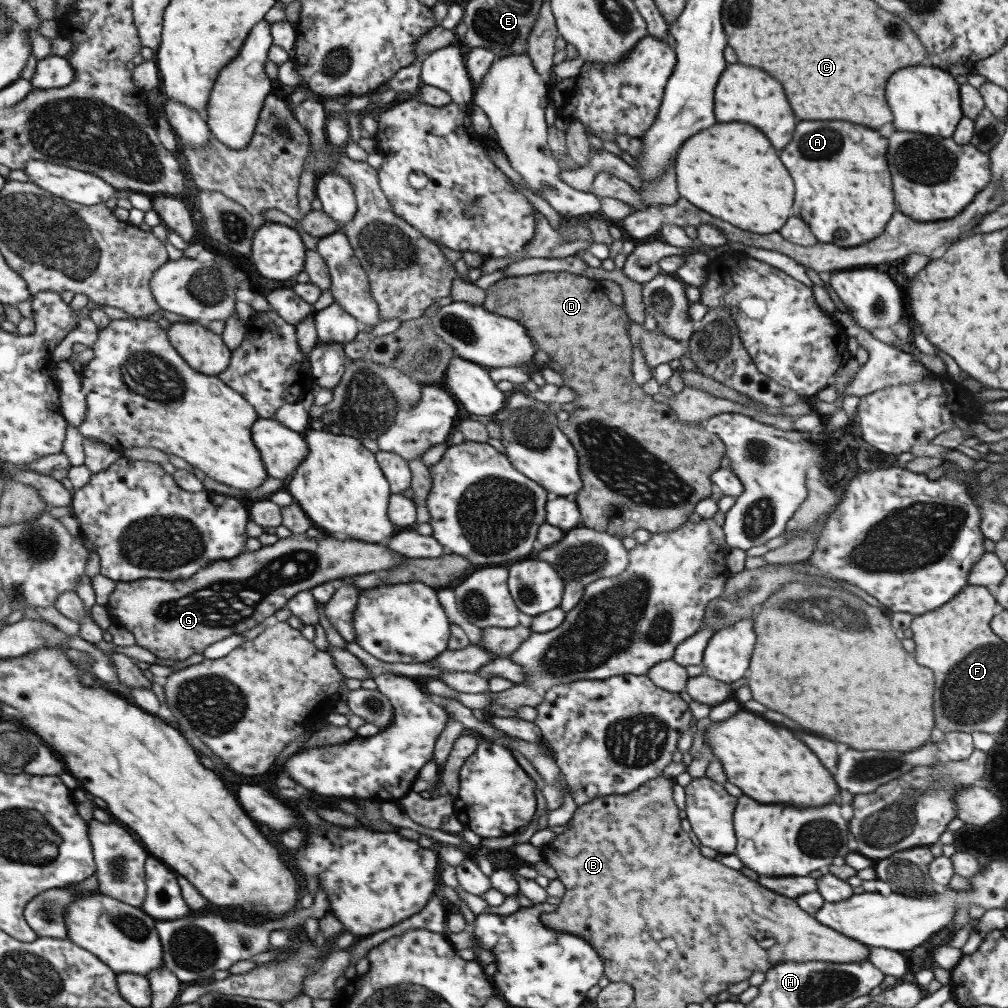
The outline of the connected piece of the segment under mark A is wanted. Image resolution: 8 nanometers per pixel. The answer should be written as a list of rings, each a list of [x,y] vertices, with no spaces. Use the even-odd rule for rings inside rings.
[[[825,120],[799,122],[793,140],[779,154],[797,190],[793,216],[799,216],[817,240],[840,247],[857,246],[861,240],[879,236],[895,211],[885,150],[887,139],[863,126]]]

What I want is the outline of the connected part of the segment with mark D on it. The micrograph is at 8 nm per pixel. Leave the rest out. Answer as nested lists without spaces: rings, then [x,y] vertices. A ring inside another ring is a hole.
[[[538,272],[527,276],[503,277],[484,291],[486,295],[481,306],[493,314],[512,318],[513,322],[523,326],[526,329],[528,338],[532,338],[533,346],[536,346],[536,350],[541,350],[541,354],[548,354],[549,358],[553,358],[553,362],[557,362],[557,366],[561,366],[560,377],[563,379],[564,386],[577,391],[576,397],[572,400],[573,410],[575,411],[569,414],[567,420],[557,421],[557,426],[559,426],[560,431],[568,438],[569,442],[573,444],[573,448],[577,452],[579,474],[581,474],[581,490],[575,494],[575,504],[577,504],[577,508],[581,512],[579,525],[595,531],[604,531],[614,538],[623,539],[630,537],[638,528],[642,528],[651,534],[675,531],[675,528],[685,524],[689,514],[694,511],[695,504],[702,498],[707,498],[711,495],[713,484],[710,481],[710,474],[720,468],[719,460],[724,454],[724,444],[717,436],[704,429],[705,423],[681,424],[669,406],[653,401],[652,396],[646,395],[641,391],[641,385],[652,377],[651,370],[644,363],[640,348],[638,348],[638,345],[633,345],[632,338],[627,333],[626,329],[630,319],[626,316],[626,312],[621,305],[615,306],[608,300],[604,295],[604,290],[599,280],[568,272]]]

